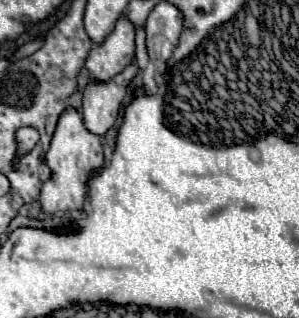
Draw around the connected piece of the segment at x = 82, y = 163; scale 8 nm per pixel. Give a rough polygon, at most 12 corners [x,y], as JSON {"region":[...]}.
{"region":[[61,114],[45,160],[45,216],[83,212],[103,166],[101,138]]}

